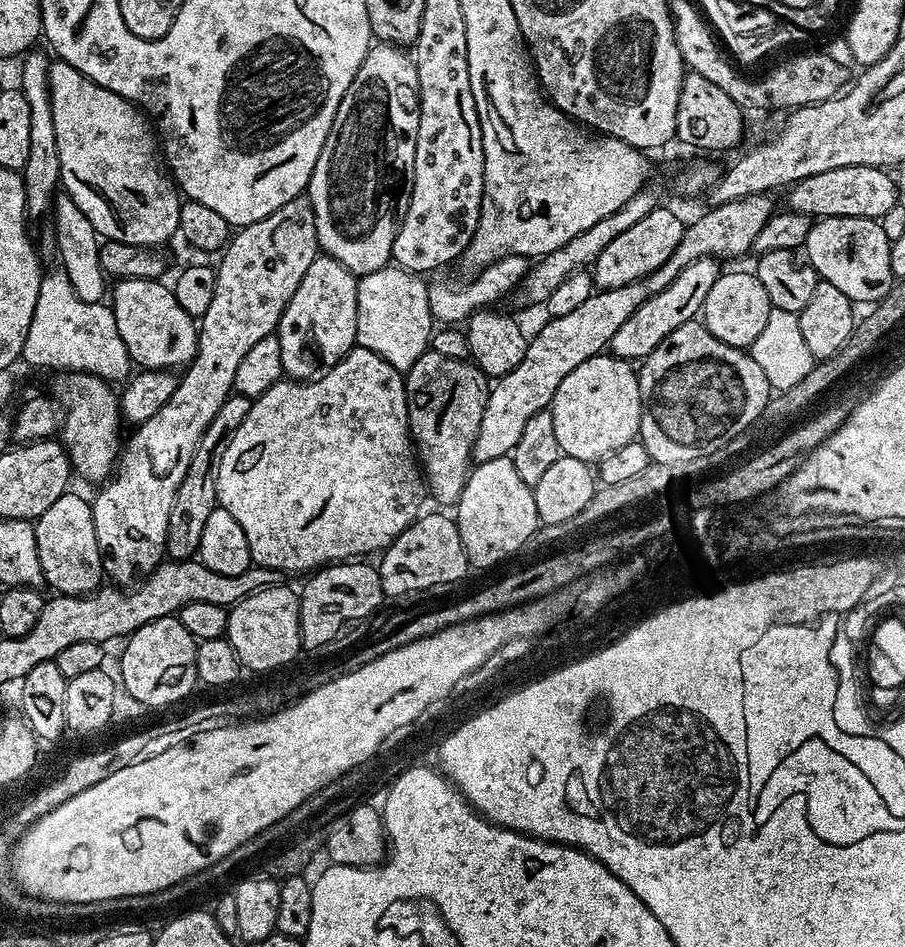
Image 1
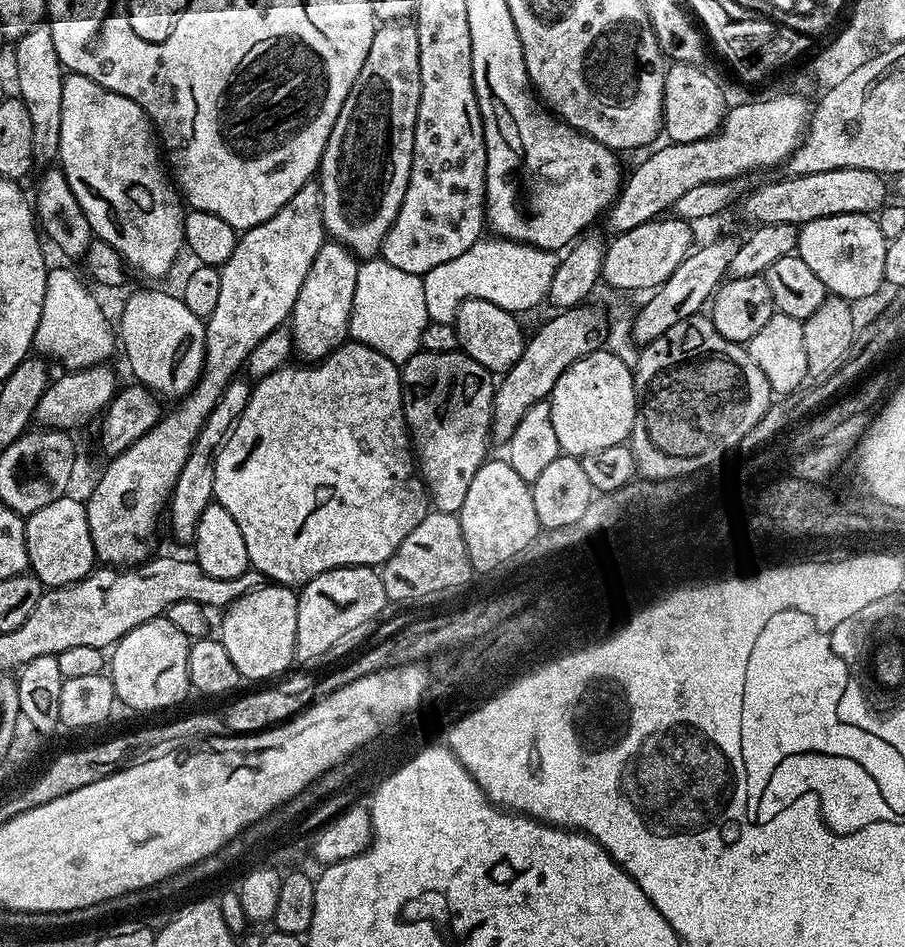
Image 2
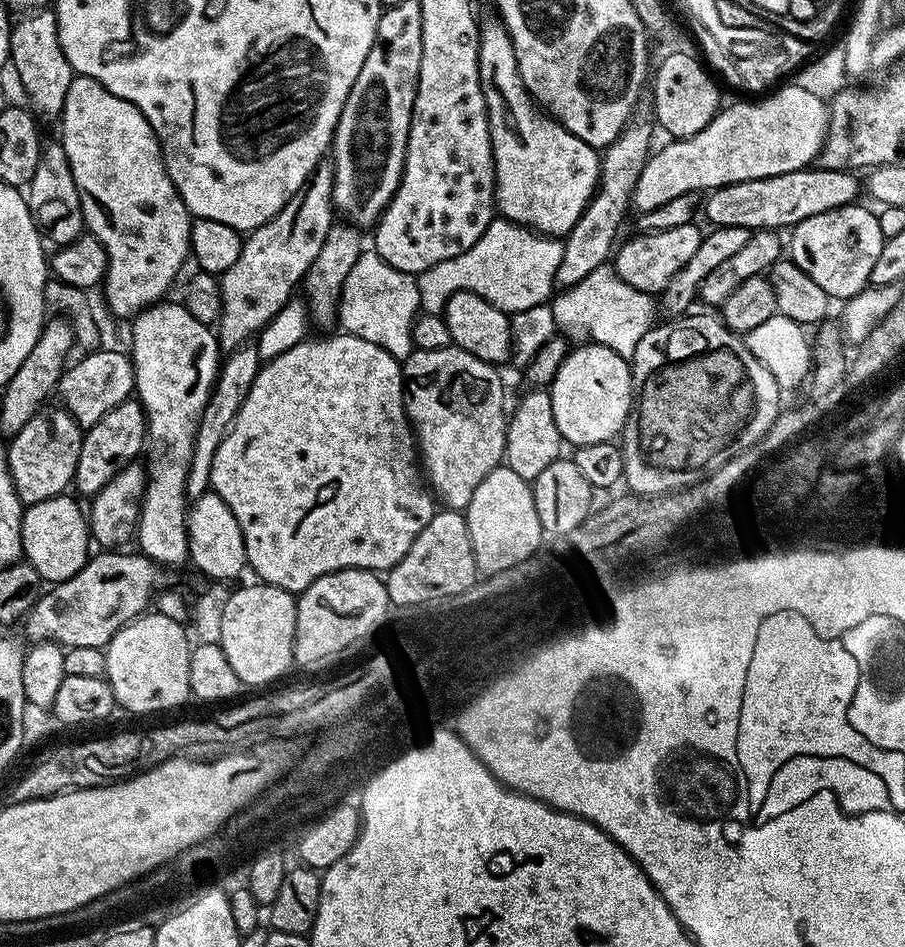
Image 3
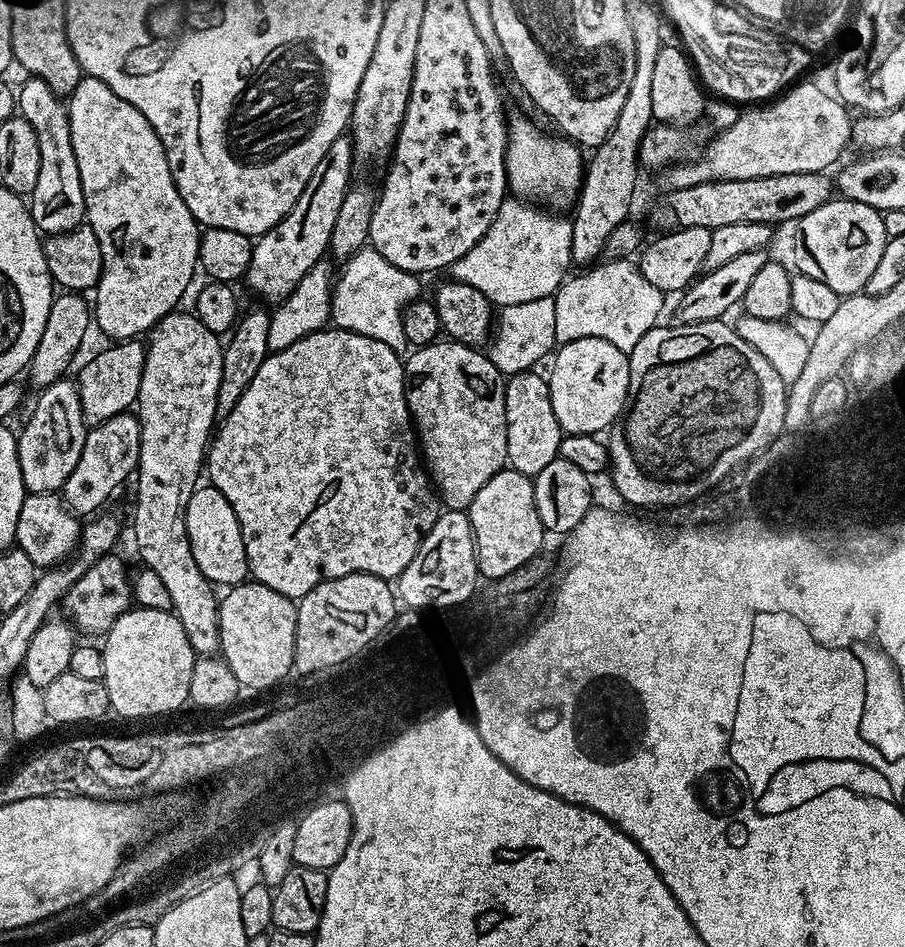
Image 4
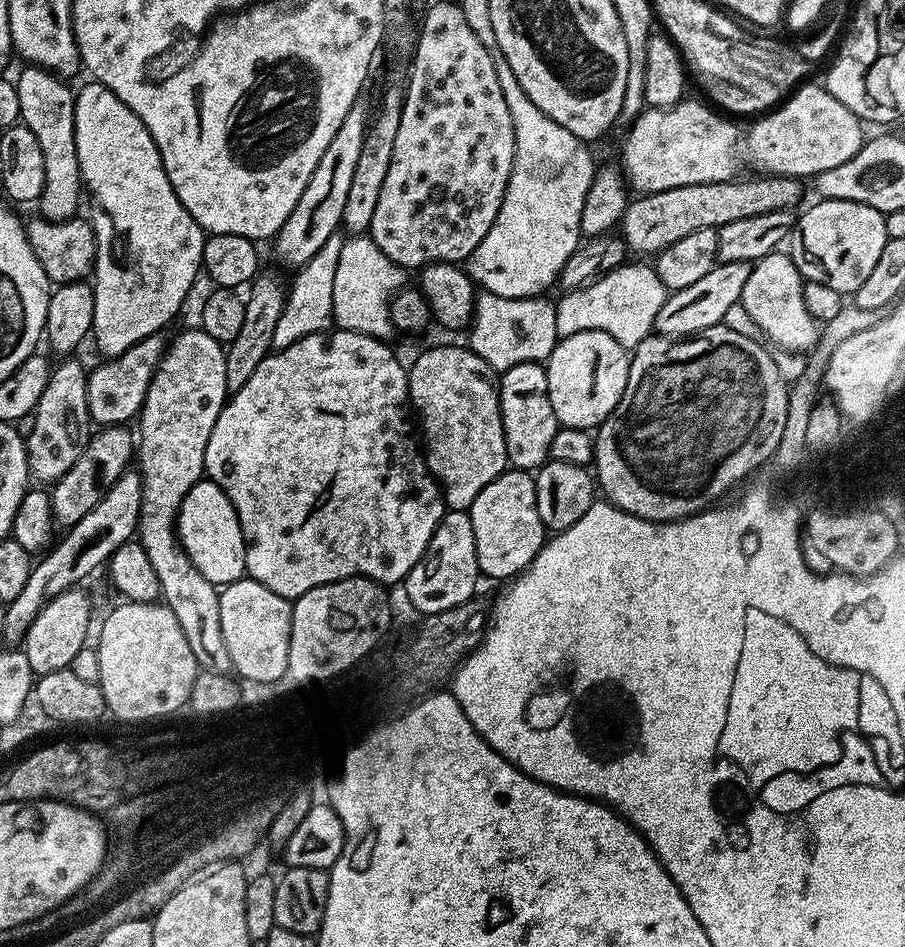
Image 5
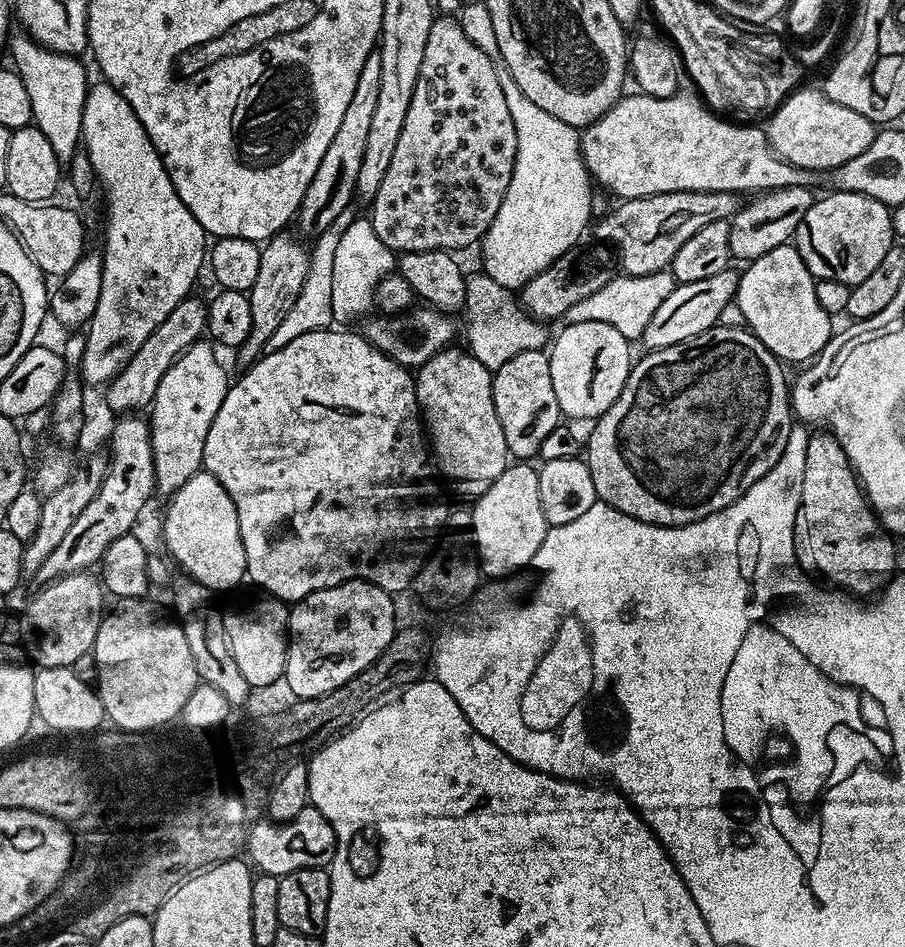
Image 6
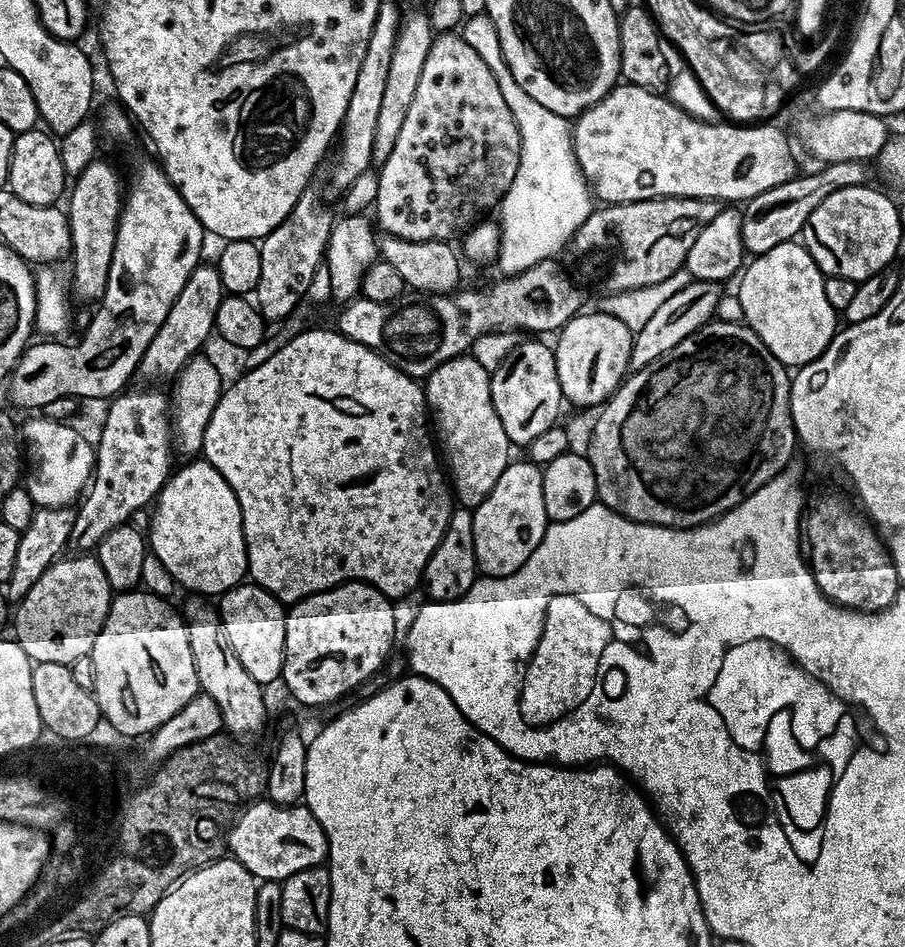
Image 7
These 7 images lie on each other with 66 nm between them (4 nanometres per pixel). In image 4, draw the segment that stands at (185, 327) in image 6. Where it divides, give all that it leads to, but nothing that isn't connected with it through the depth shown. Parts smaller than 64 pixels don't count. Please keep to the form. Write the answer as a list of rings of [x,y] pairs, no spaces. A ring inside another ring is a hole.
[[[143,339],[113,343],[92,357],[76,376],[83,416],[89,427],[101,424],[114,414],[129,411],[141,389],[142,370],[145,368],[146,344]]]

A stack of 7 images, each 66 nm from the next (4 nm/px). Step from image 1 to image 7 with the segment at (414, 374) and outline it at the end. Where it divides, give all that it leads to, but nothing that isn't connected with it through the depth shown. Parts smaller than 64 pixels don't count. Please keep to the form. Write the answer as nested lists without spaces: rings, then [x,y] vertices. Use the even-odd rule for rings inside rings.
[[[471,354],[455,356],[430,373],[423,386],[430,420],[450,473],[455,503],[474,510],[494,490],[498,478],[502,478],[502,470],[510,463],[510,443],[491,401],[490,372]]]

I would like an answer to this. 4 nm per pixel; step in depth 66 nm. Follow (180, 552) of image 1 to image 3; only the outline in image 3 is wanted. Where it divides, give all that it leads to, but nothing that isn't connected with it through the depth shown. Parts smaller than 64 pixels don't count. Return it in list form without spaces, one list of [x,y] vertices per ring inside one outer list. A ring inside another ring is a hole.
[[[255,343],[239,344],[223,357],[220,370],[216,378],[216,385],[212,388],[210,398],[206,402],[206,410],[200,419],[196,431],[196,441],[192,447],[192,461],[186,478],[186,490],[189,497],[195,498],[209,491],[212,483],[212,467],[214,454],[218,454],[218,446],[232,427],[238,410],[242,410],[242,402],[246,402],[246,394],[250,394],[250,386],[254,386],[254,378],[260,372],[262,361]]]

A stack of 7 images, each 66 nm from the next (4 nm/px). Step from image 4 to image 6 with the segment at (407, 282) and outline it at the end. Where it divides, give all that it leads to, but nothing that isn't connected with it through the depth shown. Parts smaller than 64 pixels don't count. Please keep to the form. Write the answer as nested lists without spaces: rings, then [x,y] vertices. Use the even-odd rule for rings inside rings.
[[[358,216],[338,240],[334,253],[333,287],[330,293],[332,319],[350,322],[373,309],[373,291],[383,277],[391,275],[398,264],[397,255],[376,235],[371,219]]]

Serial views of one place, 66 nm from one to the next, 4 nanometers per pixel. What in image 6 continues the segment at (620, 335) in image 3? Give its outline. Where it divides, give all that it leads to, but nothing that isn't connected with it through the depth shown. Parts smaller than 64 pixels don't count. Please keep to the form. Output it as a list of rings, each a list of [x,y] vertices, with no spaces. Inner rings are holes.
[[[668,268],[650,275],[620,274],[596,289],[594,294],[572,306],[564,318],[568,324],[586,321],[607,322],[632,342],[635,338],[638,340],[643,337],[646,325],[654,316],[655,310],[670,296],[676,285],[671,269]]]

